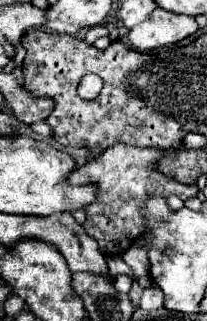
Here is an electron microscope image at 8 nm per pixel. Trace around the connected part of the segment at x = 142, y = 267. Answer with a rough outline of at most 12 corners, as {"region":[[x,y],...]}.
{"region":[[148,237],[144,249],[132,245],[126,251],[128,267],[134,277],[144,277],[150,271],[146,255]]}

